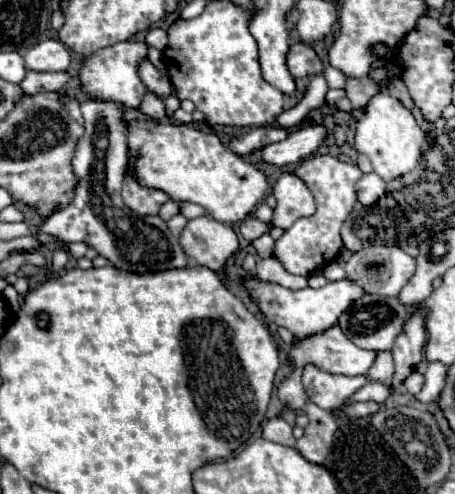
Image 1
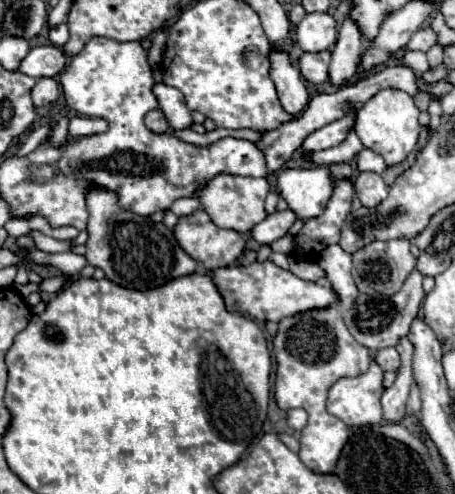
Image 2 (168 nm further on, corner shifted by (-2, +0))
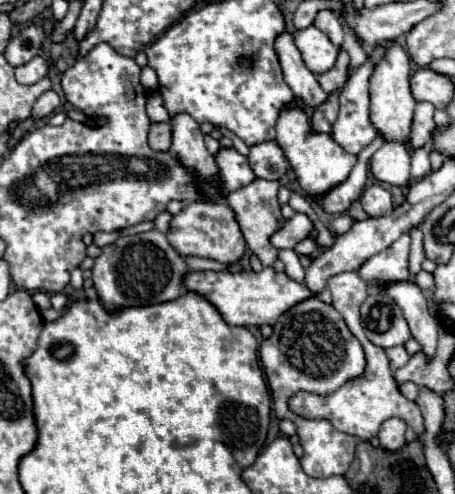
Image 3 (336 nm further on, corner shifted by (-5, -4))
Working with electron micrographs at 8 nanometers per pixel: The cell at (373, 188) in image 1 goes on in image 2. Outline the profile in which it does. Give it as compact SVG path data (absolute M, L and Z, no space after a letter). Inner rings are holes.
M361 172L355 178L355 194L363 206L375 208L377 204L381 204L387 198L387 192L389 192L389 188L379 174Z

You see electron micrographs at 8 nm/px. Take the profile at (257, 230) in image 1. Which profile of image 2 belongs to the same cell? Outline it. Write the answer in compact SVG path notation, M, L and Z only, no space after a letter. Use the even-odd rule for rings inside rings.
M285 210L285 212L275 212L271 216L267 216L261 224L257 224L251 230L251 236L259 242L259 244L271 244L279 238L283 238L287 234L287 230L293 226L293 222L297 220L293 210Z

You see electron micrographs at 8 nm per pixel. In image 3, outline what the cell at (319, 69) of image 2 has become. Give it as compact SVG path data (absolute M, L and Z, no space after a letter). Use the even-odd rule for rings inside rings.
M340 50L334 66L326 74L320 74L318 76L318 82L320 82L320 86L322 86L322 90L326 94L330 94L334 90L340 90L346 84L346 80L348 80L348 72L346 72L348 62L350 62L348 52L346 50Z

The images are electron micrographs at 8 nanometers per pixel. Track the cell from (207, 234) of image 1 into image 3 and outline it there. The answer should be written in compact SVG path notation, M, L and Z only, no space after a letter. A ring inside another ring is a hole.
M190 202L180 214L172 218L166 236L182 256L210 258L220 264L236 264L246 252L246 240L234 218L234 212L224 202Z

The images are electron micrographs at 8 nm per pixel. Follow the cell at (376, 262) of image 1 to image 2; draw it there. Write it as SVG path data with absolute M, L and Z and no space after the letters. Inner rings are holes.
M395 238L387 242L371 242L365 248L357 250L353 254L353 278L363 294L383 294L391 296L399 286L403 286L407 274L415 268L415 258L409 252L409 240L407 238Z

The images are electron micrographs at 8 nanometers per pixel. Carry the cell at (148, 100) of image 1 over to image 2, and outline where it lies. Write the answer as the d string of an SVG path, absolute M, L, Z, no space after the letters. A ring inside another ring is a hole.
M151 110L151 112L147 112L147 116L145 116L145 126L147 126L151 132L155 132L155 134L163 134L163 132L169 130L169 124L167 124L167 120L165 120L165 116L163 116L161 110Z

